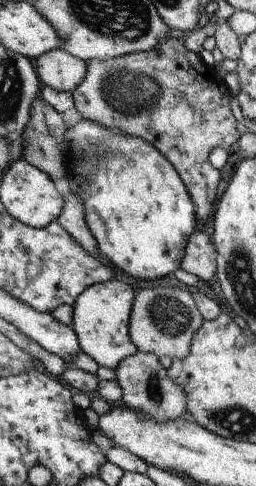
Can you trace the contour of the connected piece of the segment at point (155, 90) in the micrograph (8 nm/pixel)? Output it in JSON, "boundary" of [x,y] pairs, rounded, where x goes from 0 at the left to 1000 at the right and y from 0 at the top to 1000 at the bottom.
{"boundary":[[[660,78],[645,84],[625,84],[594,103],[488,111],[465,117],[434,119],[418,126],[395,126],[383,121],[359,121],[340,128],[340,150],[324,160],[324,167],[281,187],[285,208],[297,226],[320,235],[328,245],[355,245],[379,249],[395,257],[410,257],[426,265],[469,267],[492,278],[535,280],[574,288],[590,298],[602,298],[668,335],[688,348],[688,354],[703,360],[703,366],[719,372],[742,403],[750,405],[762,438],[781,453],[805,453],[828,438],[828,424],[836,424],[836,407],[844,407],[852,374],[859,374],[859,352],[813,331],[813,319],[836,305],[879,305],[891,309],[914,292],[938,282],[938,274],[922,265],[922,243],[906,239],[906,226],[898,224],[898,200],[914,191],[902,167],[891,160],[863,160],[852,154],[844,140],[828,140],[809,134],[781,113],[750,107],[719,86],[719,78]]]}

